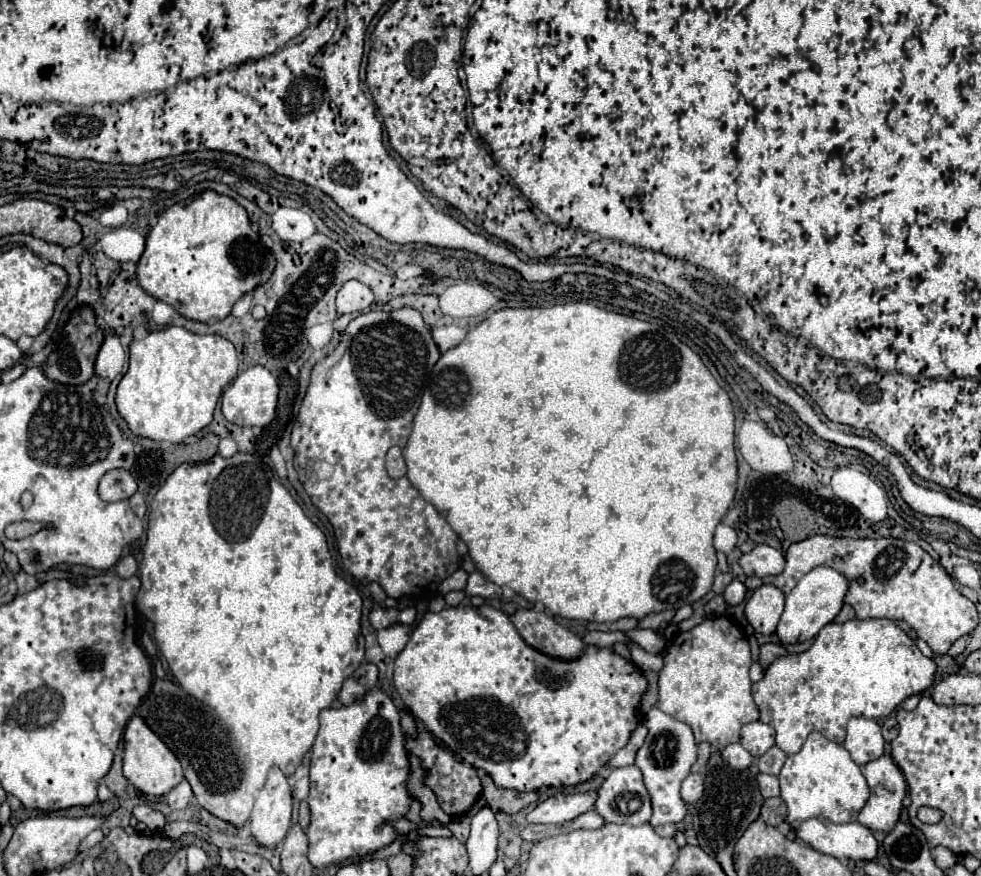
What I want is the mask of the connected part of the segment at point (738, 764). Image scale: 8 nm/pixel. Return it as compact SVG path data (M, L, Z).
M731 743L731 745L723 747L721 757L723 757L723 761L727 761L737 771L747 769L753 763L753 755L741 743Z

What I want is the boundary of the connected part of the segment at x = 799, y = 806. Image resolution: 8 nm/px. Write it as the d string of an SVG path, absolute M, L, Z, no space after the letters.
M811 733L803 749L789 755L781 773L781 799L787 805L787 825L799 829L799 825L811 817L825 817L833 823L857 821L859 811L867 803L871 789L861 773L861 767L851 759L847 749L829 741L821 733Z

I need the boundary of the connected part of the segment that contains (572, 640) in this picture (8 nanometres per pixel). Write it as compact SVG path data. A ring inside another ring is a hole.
M519 609L515 615L511 615L511 621L529 647L549 657L561 661L573 661L579 659L581 653L585 651L585 643L575 633L559 625L547 613L539 613L533 609Z

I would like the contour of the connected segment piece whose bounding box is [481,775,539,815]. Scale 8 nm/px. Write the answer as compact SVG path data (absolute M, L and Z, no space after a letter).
M485 775L483 779L483 795L487 799L487 803L497 811L505 811L509 815L525 809L527 805L535 803L539 799L539 793L537 791L531 791L531 793L519 793L515 789L503 789L503 787L497 787L493 783L493 779L489 775Z

